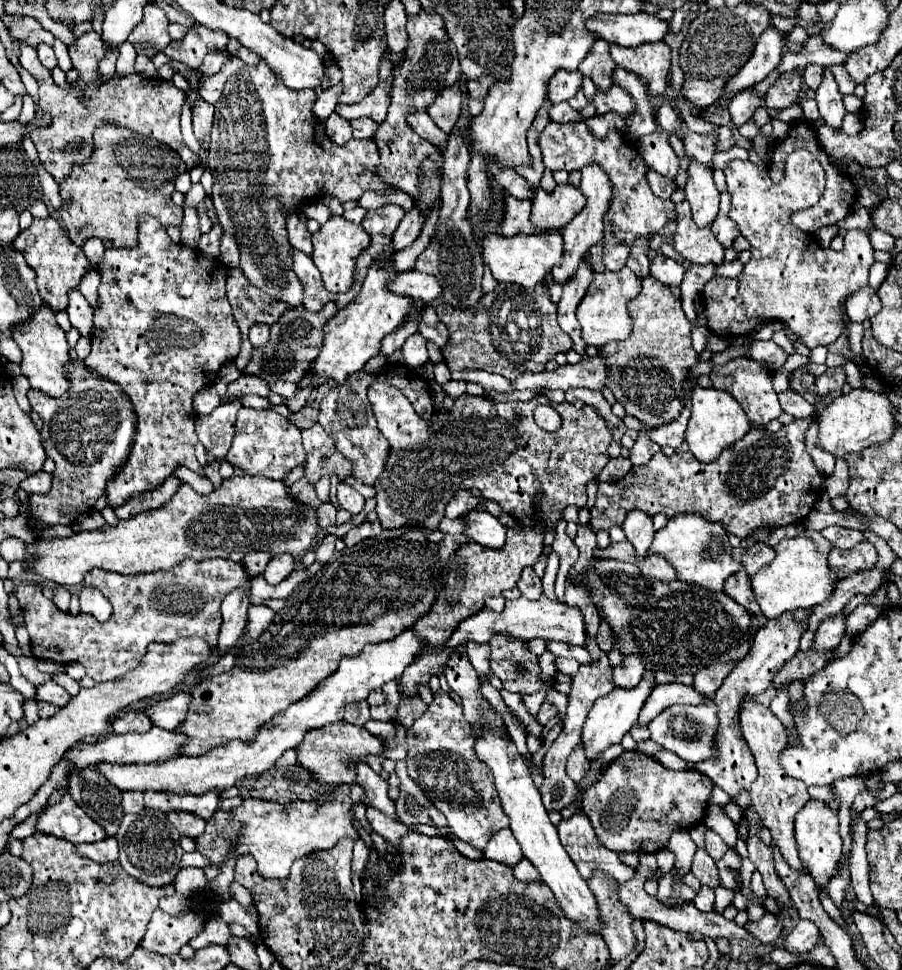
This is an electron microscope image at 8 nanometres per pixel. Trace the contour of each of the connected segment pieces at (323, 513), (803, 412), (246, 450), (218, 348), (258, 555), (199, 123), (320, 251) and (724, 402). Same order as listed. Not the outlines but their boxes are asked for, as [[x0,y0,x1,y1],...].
[[318,502,336,530],[780,390,814,418],[226,408,306,480],[84,216,242,510],[242,552,270,576],[192,98,214,138],[312,214,370,294],[686,386,750,462]]

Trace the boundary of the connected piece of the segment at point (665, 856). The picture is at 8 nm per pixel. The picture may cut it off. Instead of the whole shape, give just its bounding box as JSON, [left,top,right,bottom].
[656,848,676,874]

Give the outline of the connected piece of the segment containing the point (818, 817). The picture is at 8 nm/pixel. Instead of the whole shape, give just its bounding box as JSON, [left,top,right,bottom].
[796,800,842,888]

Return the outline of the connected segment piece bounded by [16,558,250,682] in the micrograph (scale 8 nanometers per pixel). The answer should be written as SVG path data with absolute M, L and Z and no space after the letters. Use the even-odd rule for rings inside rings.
M210 558L202 562L182 562L174 566L168 572L154 570L154 572L142 572L142 574L118 574L102 568L94 568L86 574L84 586L100 590L108 602L112 604L114 612L110 620L98 622L92 614L62 614L44 594L42 588L36 584L18 584L16 586L16 596L20 600L20 606L30 606L30 614L26 614L26 628L30 634L30 646L36 658L40 660L54 660L54 662L80 662L86 668L86 674L94 678L96 682L106 682L120 678L122 674L130 672L134 664L140 662L146 646L150 642L174 642L178 638L192 638L198 636L208 642L208 646L216 646L218 642L218 632L222 624L220 616L220 604L236 588L246 588L250 584L250 578L242 570L240 562L226 560L226 558Z

